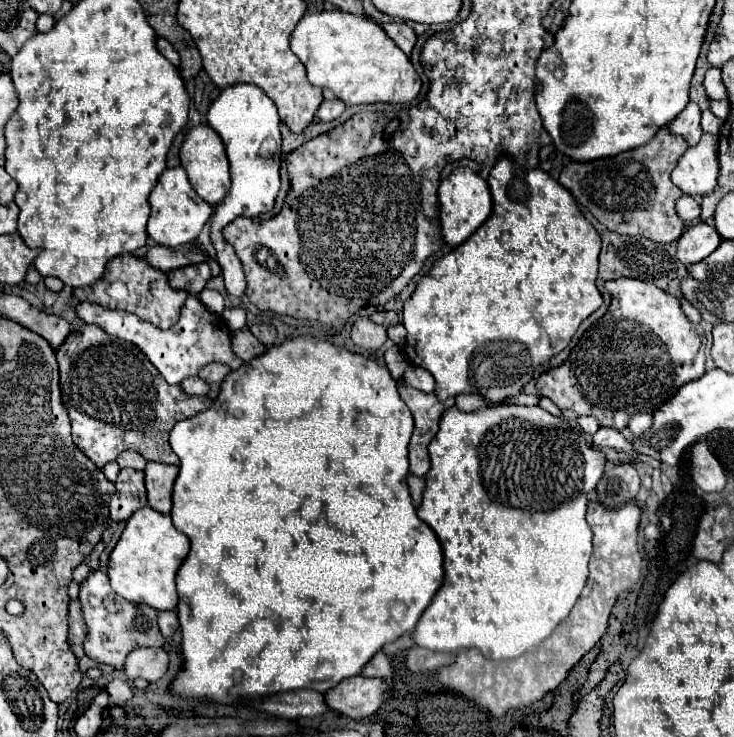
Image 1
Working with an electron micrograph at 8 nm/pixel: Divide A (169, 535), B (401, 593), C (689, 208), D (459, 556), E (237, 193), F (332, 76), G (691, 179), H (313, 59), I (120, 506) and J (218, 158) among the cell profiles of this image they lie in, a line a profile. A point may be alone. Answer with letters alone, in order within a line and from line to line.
A
B
C
D
E
F H
G
I
J

